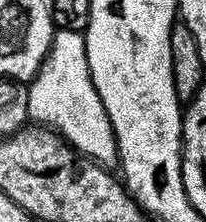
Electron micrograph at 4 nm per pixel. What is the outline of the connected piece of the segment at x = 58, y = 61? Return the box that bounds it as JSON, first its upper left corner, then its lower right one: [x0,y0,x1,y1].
[27,29,118,167]

